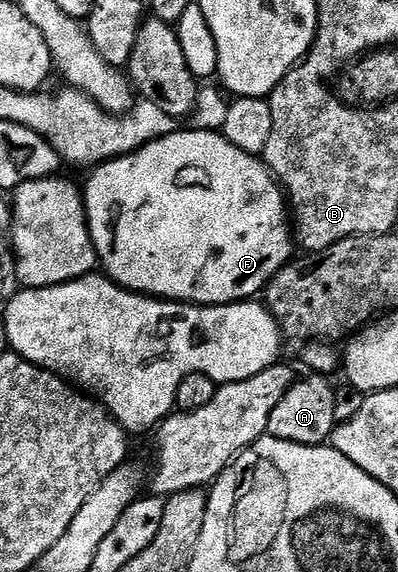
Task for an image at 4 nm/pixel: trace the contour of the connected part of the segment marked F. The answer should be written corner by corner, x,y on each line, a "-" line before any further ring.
180,130
149,142
144,148
138,148
124,156
107,160
90,169
91,177
87,185
82,185
84,210
87,215
88,232
95,247
98,267
114,284
128,288
130,292
140,292
142,296
157,296
160,300
177,300
180,304
238,304
250,301
264,291
267,283
293,259
293,224
289,219
287,197
271,171
267,169
259,156
251,156
245,150
237,150
215,130

